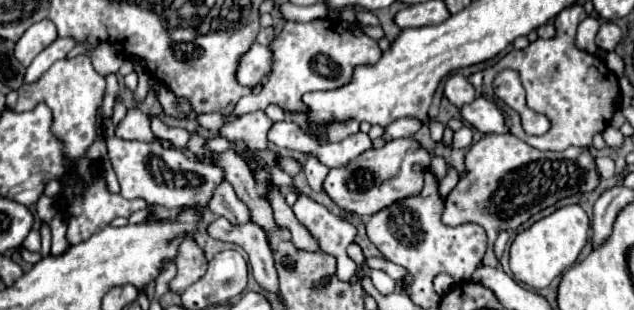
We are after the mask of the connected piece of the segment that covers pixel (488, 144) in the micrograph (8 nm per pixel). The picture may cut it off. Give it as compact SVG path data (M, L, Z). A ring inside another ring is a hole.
M511 133L483 135L475 145L471 145L469 153L465 155L465 173L459 177L455 189L447 195L443 223L447 223L447 227L463 223L481 225L489 237L487 253L481 265L497 267L499 261L493 255L493 243L501 231L517 229L529 217L565 197L597 189L599 181L601 175L597 171L595 157L587 147L569 147L565 151L539 151ZM589 161L593 161L593 173L563 173L573 171L575 163Z

